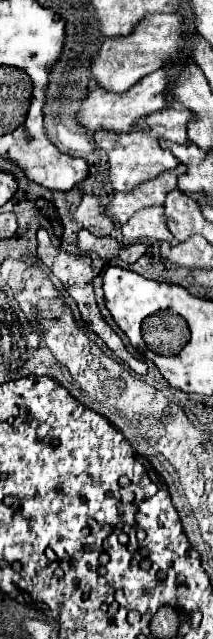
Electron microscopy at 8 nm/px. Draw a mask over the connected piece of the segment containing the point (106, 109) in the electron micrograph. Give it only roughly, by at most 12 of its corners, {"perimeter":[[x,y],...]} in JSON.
{"perimeter":[[157,69],[131,89],[93,89],[77,115],[87,131],[127,131],[167,109]]}

